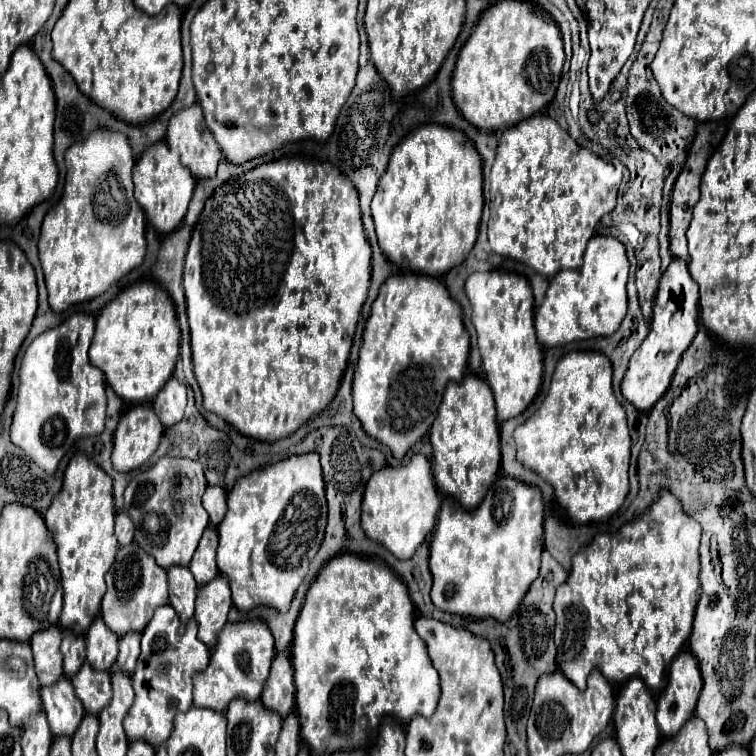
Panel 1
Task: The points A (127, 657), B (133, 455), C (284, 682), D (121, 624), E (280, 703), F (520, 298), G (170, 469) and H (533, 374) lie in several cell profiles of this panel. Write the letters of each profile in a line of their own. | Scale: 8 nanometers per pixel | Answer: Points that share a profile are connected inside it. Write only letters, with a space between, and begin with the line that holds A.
A
B
C E
D
F H
G

